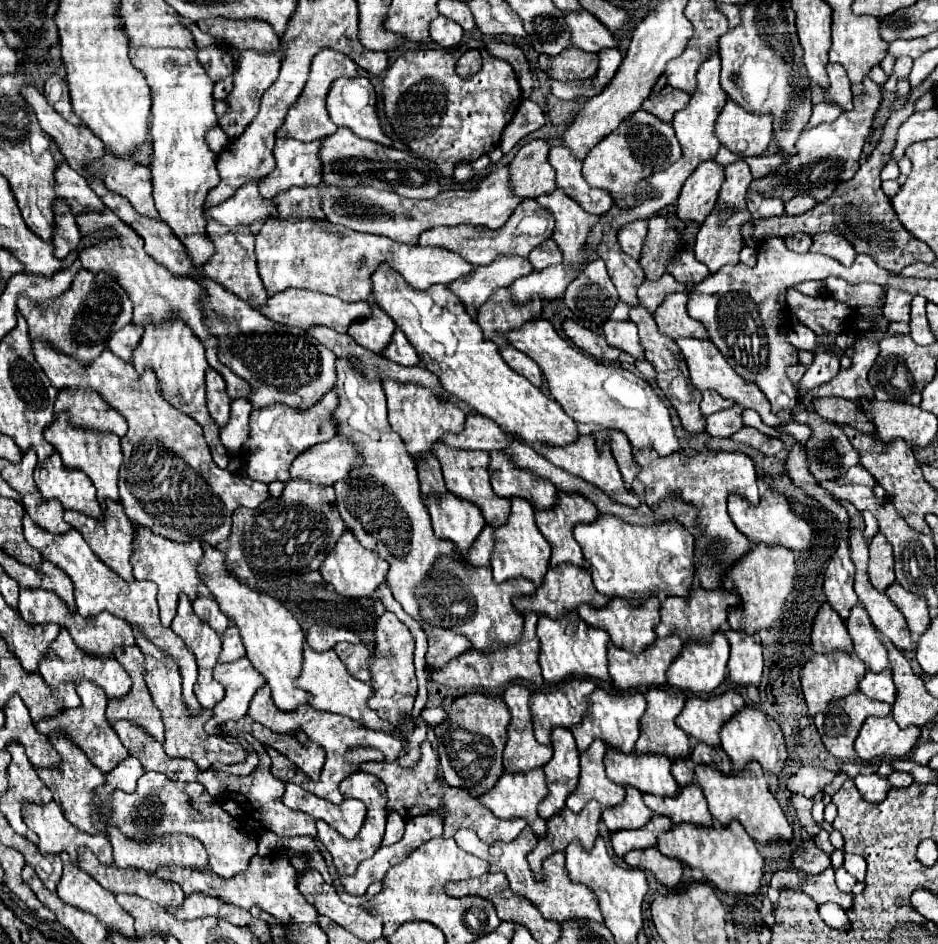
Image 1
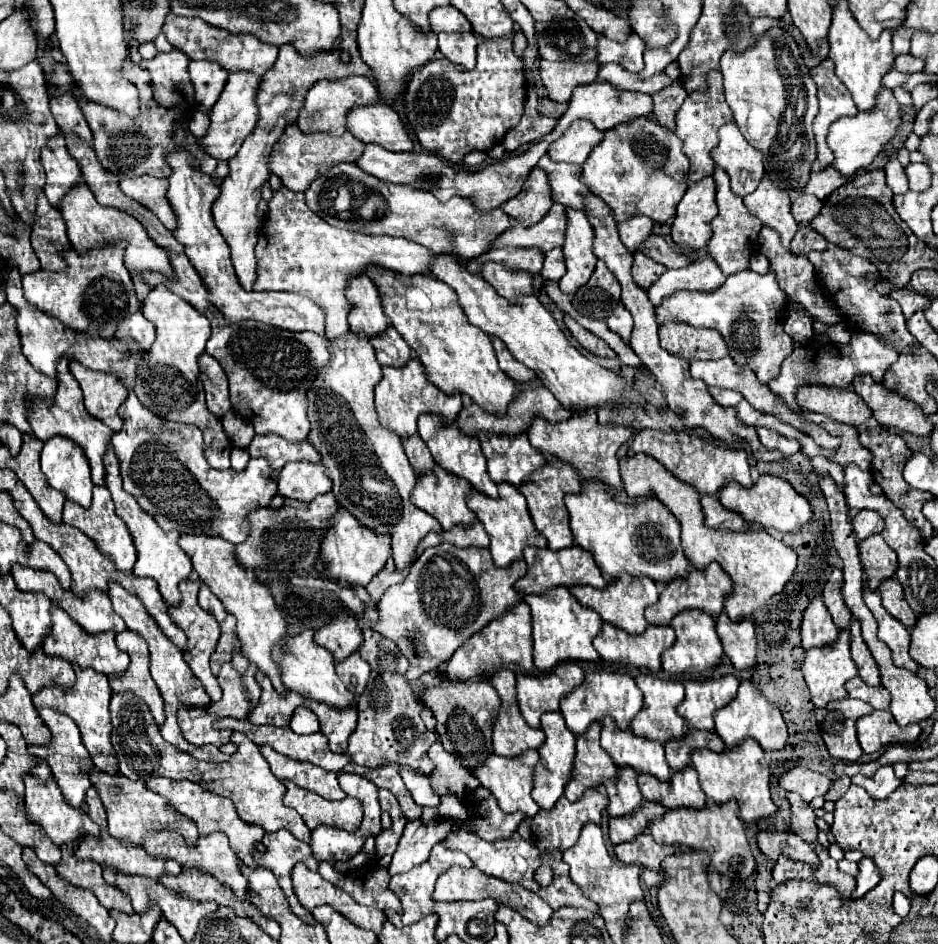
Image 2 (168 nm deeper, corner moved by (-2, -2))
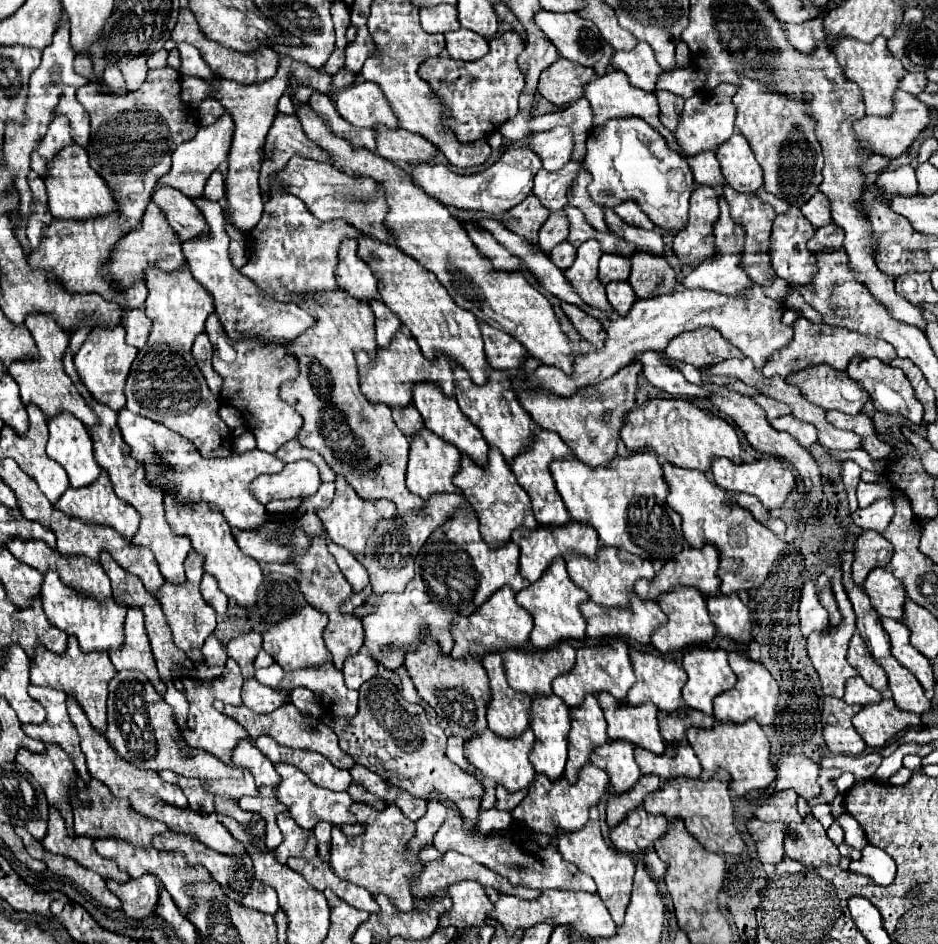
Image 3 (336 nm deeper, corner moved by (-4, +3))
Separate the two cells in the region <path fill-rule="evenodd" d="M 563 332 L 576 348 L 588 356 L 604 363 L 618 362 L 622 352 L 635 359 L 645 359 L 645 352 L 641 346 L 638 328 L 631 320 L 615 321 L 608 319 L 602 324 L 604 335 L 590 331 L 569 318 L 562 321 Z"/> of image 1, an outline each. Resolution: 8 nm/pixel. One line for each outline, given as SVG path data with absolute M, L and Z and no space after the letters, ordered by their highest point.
M573 318L562 321L562 325L562 330L570 342L588 356L598 361L602 360L604 363L618 362L622 351L607 344L604 335L586 329Z
M608 319L602 324L607 344L630 355L635 359L645 359L645 352L641 346L638 328L631 320L615 321Z

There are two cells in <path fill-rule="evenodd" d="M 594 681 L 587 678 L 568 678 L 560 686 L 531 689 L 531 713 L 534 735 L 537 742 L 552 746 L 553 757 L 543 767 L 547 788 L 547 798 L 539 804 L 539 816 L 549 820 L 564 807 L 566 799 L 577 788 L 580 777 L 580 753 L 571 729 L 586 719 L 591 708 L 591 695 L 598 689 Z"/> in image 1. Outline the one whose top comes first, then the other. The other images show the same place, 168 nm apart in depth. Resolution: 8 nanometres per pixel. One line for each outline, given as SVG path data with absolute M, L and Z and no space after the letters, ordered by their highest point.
M568 678L560 686L531 689L531 713L534 735L537 742L552 746L551 734L556 727L571 730L586 719L591 708L591 695L598 689L594 681L587 678Z
M556 727L551 739L553 757L542 768L549 793L538 807L543 820L551 819L565 807L580 777L580 753L571 730Z

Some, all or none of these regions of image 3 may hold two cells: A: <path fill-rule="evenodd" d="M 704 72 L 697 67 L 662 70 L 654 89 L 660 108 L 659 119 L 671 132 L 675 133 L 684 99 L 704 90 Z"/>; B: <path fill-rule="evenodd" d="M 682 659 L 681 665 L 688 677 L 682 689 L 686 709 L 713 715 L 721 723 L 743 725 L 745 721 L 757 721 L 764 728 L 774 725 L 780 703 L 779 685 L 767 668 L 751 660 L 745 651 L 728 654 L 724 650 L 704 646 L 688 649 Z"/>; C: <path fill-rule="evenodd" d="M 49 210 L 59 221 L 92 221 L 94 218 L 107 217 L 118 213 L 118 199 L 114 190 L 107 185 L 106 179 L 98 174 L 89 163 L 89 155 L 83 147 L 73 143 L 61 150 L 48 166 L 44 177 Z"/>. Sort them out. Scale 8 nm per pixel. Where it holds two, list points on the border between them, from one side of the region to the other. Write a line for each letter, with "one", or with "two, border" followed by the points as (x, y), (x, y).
A: two, border (654, 91), (657, 89), (667, 89), (684, 98)
B: two, border (728, 654), (728, 665), (736, 676), (736, 682), (713, 699), (712, 714)
C: one

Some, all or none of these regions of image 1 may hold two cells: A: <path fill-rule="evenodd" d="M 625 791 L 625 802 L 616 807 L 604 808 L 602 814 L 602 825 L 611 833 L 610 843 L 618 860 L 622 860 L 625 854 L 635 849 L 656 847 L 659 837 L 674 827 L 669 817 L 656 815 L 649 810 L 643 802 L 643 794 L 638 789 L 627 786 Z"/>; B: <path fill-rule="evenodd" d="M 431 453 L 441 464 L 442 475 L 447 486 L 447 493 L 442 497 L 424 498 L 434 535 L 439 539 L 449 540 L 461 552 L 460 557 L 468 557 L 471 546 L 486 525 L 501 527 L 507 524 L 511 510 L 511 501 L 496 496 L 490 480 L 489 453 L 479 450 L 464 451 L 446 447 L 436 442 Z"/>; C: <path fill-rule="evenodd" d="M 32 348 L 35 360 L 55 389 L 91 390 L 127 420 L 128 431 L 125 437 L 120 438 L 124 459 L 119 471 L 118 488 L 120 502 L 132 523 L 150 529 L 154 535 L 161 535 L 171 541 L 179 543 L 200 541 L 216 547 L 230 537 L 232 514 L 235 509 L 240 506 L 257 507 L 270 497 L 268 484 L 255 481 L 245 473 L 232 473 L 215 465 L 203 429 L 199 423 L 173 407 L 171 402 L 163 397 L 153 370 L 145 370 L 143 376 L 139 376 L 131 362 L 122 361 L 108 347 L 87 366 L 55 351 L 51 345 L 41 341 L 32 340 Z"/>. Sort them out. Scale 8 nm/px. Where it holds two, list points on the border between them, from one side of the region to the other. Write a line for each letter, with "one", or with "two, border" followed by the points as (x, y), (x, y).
A: two, border (654, 814), (643, 826), (617, 830), (611, 834)
B: two, border (447, 492), (451, 492), (471, 502), (482, 514), (486, 524)
C: one

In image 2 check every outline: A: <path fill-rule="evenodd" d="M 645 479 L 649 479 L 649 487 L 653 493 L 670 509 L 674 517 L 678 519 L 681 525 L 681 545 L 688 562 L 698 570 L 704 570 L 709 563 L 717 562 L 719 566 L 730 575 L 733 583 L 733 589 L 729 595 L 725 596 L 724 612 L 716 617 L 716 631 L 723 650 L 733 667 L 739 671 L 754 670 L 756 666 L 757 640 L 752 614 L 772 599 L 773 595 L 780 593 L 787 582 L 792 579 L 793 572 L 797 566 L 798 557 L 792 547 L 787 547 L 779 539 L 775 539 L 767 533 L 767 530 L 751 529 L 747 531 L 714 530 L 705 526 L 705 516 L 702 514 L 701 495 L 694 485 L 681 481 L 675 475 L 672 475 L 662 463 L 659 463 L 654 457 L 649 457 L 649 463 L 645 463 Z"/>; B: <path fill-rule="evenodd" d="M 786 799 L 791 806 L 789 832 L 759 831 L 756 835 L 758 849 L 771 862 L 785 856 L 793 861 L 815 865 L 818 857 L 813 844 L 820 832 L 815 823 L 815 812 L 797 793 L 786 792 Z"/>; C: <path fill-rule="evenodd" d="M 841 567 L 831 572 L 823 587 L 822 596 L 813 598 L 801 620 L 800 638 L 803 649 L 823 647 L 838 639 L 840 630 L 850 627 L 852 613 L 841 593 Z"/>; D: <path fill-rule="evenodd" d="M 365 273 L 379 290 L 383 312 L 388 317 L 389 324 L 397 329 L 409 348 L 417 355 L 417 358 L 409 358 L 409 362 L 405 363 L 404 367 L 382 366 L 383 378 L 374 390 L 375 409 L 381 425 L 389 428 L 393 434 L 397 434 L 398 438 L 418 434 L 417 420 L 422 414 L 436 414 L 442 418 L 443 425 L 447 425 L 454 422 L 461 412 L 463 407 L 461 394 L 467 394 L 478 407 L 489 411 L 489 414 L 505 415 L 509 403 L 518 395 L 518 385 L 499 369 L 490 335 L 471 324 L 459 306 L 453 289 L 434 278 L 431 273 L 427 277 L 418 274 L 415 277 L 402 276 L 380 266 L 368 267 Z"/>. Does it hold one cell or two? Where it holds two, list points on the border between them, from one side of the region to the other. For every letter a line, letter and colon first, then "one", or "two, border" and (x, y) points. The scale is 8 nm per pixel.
A: two, border (725, 611), (733, 620), (750, 617)
B: two, border (789, 832), (798, 834), (812, 845)
C: two, border (822, 596), (832, 621), (840, 629)
D: two, border (417, 357), (422, 366), (422, 371), (436, 386), (446, 394), (460, 394)

